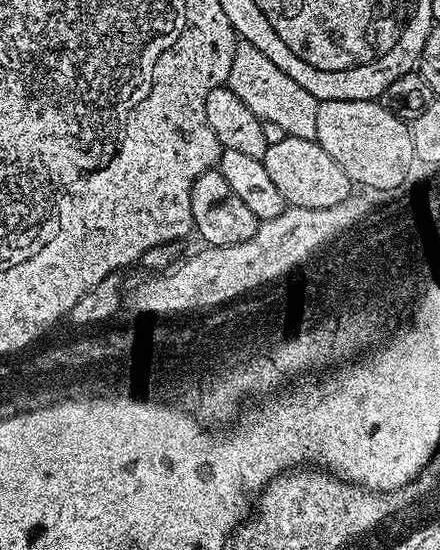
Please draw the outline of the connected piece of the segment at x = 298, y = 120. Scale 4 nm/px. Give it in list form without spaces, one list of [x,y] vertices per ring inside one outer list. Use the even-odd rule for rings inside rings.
[[[241,40],[234,51],[234,63],[230,63],[230,75],[226,86],[254,115],[258,115],[260,121],[266,123],[275,123],[282,127],[282,131],[289,137],[315,141],[316,132],[318,131],[318,107],[320,101],[306,87],[294,83],[282,67],[274,67],[258,47],[254,47],[250,42]]]

